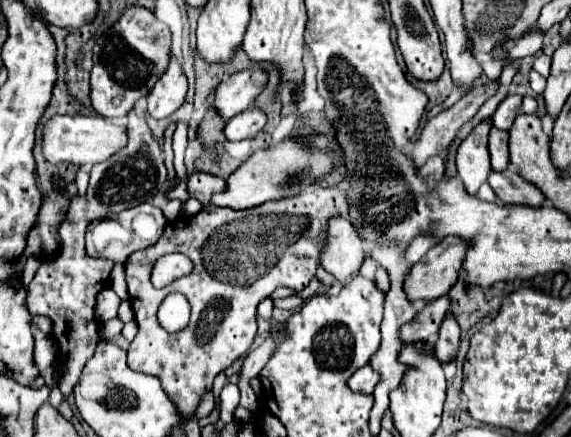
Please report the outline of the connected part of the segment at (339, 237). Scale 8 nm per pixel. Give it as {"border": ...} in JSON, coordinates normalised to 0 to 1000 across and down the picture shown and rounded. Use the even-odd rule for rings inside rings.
{"border":[[[576,503],[576,568],[562,586],[562,609],[597,650],[608,650],[632,618],[639,577],[632,545],[611,503]]]}

